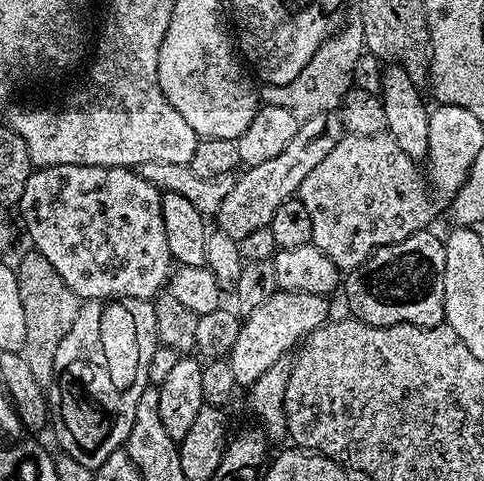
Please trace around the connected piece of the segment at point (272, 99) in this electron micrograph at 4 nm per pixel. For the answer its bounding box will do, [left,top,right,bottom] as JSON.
[260,23,365,119]

